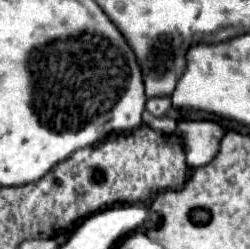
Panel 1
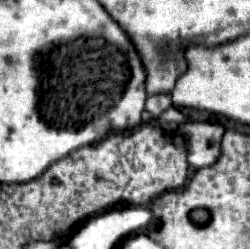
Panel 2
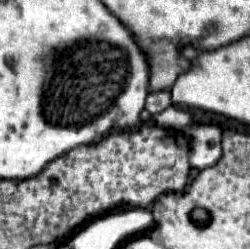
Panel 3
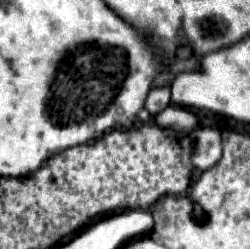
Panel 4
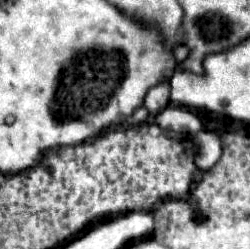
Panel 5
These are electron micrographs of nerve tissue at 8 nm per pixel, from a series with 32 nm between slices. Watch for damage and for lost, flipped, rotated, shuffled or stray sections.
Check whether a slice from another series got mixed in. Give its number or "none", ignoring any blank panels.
none

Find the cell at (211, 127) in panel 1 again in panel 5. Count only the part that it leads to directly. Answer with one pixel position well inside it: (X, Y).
(208, 144)

